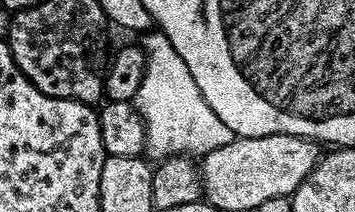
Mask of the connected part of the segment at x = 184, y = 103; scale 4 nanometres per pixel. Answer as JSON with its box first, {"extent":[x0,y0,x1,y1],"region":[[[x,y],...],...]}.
{"extent":[135,31,235,162],"region":[[[152,31],[146,34],[145,41],[143,41],[145,73],[135,101],[137,112],[145,123],[145,152],[154,161],[160,162],[167,156],[188,154],[190,157],[197,158],[211,150],[219,150],[223,146],[227,146],[227,142],[235,139],[232,130],[221,121],[219,114],[215,114],[215,110],[211,110],[211,106],[207,106],[207,98],[203,98],[195,78],[191,78],[191,70],[187,70],[187,62],[183,62],[183,58],[179,58],[175,46],[171,46],[171,42],[161,31]]]}

